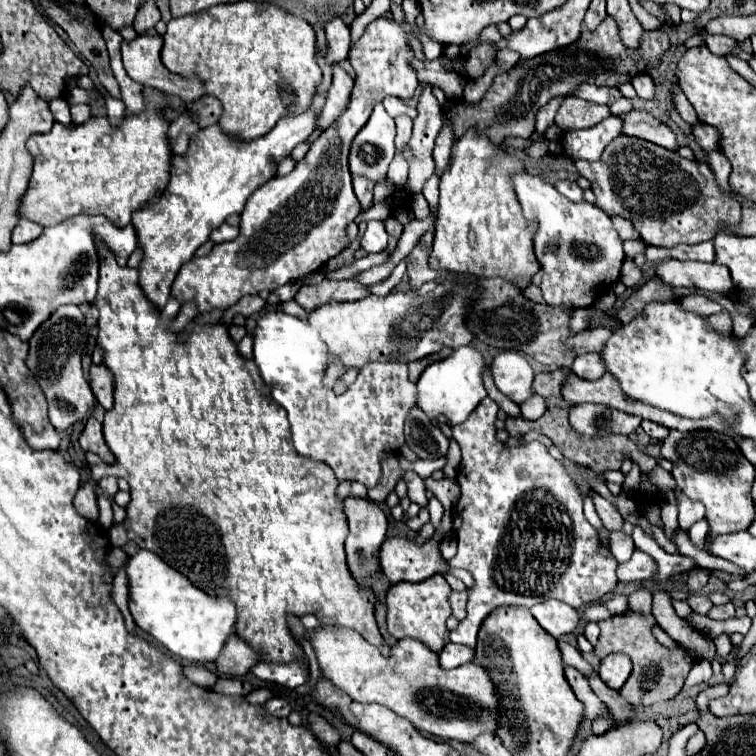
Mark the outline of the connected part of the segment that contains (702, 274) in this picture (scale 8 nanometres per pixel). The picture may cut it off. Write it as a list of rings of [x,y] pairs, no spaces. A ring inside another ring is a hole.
[[[663,260],[657,264],[657,274],[665,284],[671,286],[699,288],[707,292],[719,292],[719,294],[727,294],[735,290],[727,266],[721,264]]]

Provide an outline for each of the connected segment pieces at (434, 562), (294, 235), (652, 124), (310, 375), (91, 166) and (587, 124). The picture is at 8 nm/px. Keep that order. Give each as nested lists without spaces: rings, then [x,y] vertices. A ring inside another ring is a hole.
[[[445,510],[442,517],[441,525],[436,530],[433,538],[427,540],[425,544],[417,544],[405,536],[389,536],[383,546],[381,546],[381,568],[383,568],[383,574],[389,578],[391,584],[397,584],[397,582],[421,582],[425,578],[431,578],[433,574],[439,574],[437,570],[449,570],[449,562],[443,558],[441,554],[441,542],[446,533],[451,532],[453,529],[453,513],[452,510]],[[423,570],[435,570],[435,572],[423,572]]]
[[[385,16],[365,28],[363,36],[351,44],[349,52],[351,66],[357,72],[349,108],[311,144],[309,152],[297,162],[291,174],[275,176],[251,194],[241,212],[241,234],[235,240],[215,244],[207,256],[193,258],[179,270],[171,296],[179,302],[193,300],[199,312],[209,312],[213,308],[225,310],[247,294],[259,294],[261,290],[273,292],[289,280],[301,280],[321,270],[329,258],[345,248],[345,228],[361,212],[351,186],[347,154],[355,134],[367,124],[375,104],[385,96],[407,100],[415,94],[419,80],[411,66],[411,58],[415,56],[409,38],[413,36],[417,38],[409,22],[397,24],[393,18]]]
[[[631,110],[629,114],[621,114],[625,124],[623,124],[623,134],[629,136],[637,136],[643,140],[649,140],[653,144],[659,144],[667,150],[677,150],[679,142],[677,142],[677,134],[663,124],[661,120],[657,120],[655,116],[651,116],[645,110]]]
[[[267,312],[257,320],[253,340],[255,340],[253,360],[263,380],[271,388],[273,400],[279,402],[289,414],[293,442],[303,442],[301,446],[303,454],[329,464],[339,482],[355,480],[367,488],[375,488],[381,478],[381,460],[405,444],[403,422],[409,410],[415,406],[417,390],[415,390],[415,384],[409,380],[407,364],[399,360],[369,362],[359,370],[357,380],[343,394],[335,394],[333,388],[327,388],[323,384],[327,362],[329,362],[327,346],[323,346],[319,332],[315,332],[305,320],[299,320],[285,312]]]
[[[143,88],[145,108],[141,112],[127,112],[119,126],[113,126],[107,116],[91,116],[83,124],[55,124],[47,134],[33,134],[27,142],[29,152],[35,158],[33,174],[29,180],[29,188],[23,196],[21,216],[41,224],[41,226],[55,226],[71,216],[87,214],[107,216],[115,226],[123,228],[131,222],[131,214],[139,208],[145,208],[157,202],[169,182],[171,172],[171,146],[167,138],[169,120],[163,116],[165,110],[171,108],[167,96],[161,90]]]
[[[567,96],[557,110],[555,124],[563,132],[569,132],[569,130],[579,130],[579,128],[591,128],[607,116],[611,116],[609,106],[595,104],[595,102],[583,102],[581,98]]]

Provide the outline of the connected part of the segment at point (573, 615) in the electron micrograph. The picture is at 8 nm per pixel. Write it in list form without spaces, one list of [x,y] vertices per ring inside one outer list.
[[[547,600],[541,604],[535,604],[529,608],[533,618],[539,622],[539,626],[549,632],[553,638],[559,638],[563,634],[569,634],[575,630],[579,622],[579,614],[575,608],[567,606],[565,602]]]

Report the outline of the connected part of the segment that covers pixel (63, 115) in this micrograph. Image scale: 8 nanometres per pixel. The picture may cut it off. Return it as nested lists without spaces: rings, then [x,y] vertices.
[[[53,98],[49,100],[49,108],[53,112],[53,118],[63,124],[71,124],[71,114],[69,114],[69,104],[65,98]]]

